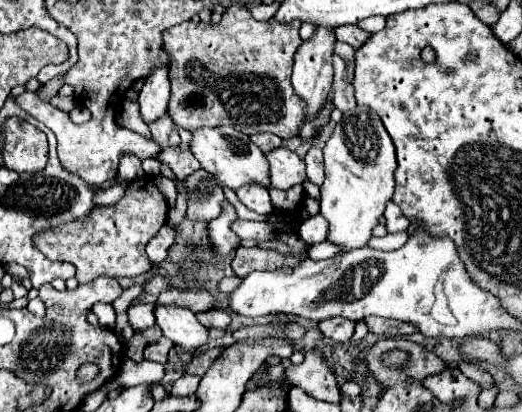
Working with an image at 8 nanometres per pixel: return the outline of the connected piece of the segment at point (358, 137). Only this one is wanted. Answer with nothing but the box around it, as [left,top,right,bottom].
[321,105,397,251]

